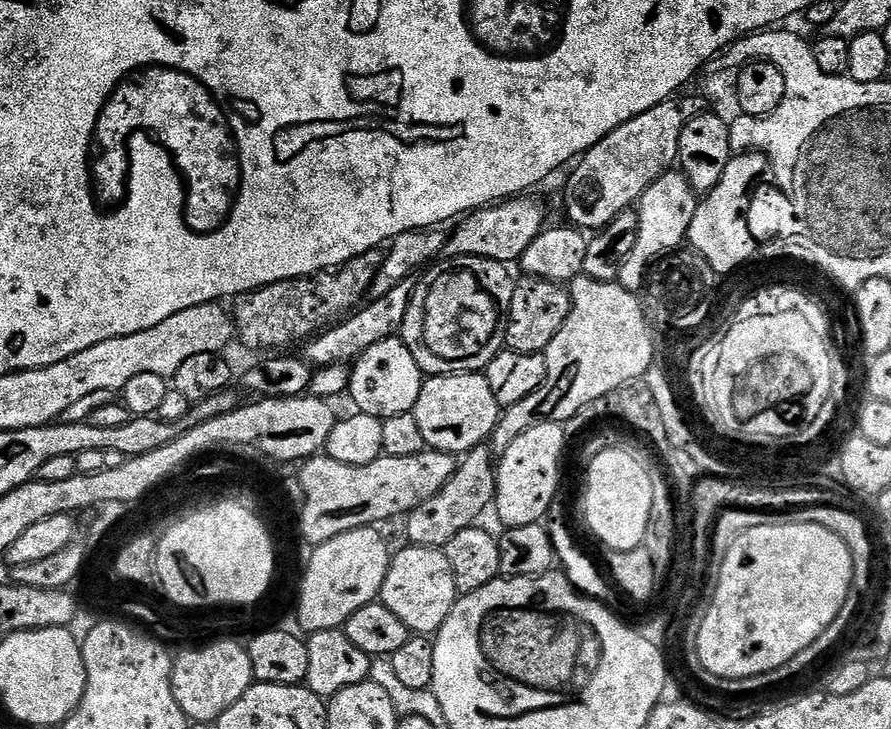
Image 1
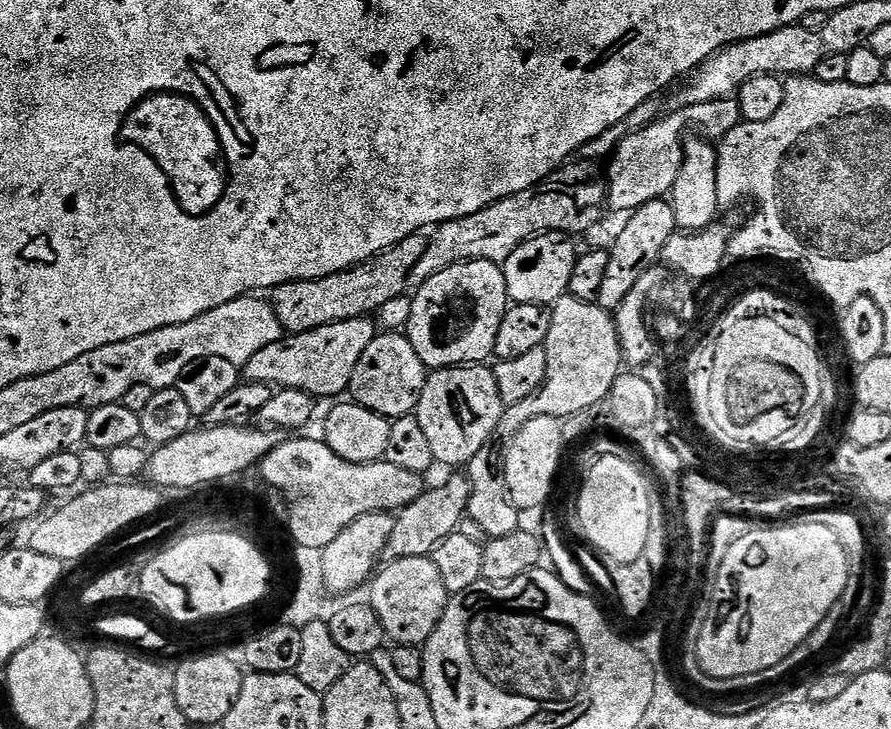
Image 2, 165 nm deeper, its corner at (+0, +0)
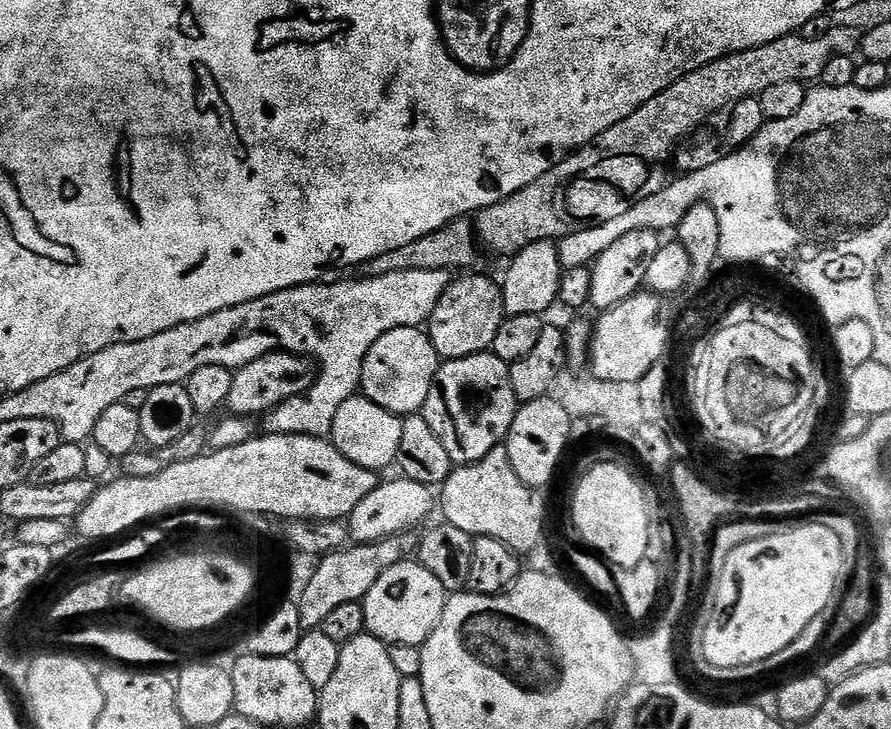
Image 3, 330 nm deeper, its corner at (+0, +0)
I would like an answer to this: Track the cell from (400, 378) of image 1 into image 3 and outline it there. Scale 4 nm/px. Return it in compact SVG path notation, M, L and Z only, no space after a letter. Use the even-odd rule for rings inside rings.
M420 328L390 330L382 334L382 338L378 338L378 342L374 342L366 354L360 375L362 395L382 406L382 410L393 412L401 418L419 413L430 394L430 386L441 363L442 358L434 350L427 331Z

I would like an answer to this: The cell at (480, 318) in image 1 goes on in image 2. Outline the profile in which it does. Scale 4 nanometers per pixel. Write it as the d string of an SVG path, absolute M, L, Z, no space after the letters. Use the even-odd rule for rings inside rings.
M467 260L464 264L455 264L434 274L422 287L415 289L411 302L406 335L429 370L483 365L487 361L484 359L496 351L498 330L510 307L503 267L489 260Z

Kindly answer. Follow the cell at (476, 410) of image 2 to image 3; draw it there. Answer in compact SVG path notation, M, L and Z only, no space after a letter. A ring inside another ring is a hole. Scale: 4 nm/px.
M491 351L441 363L422 415L446 446L453 465L478 462L505 443L518 407L514 386L510 386L509 367Z

